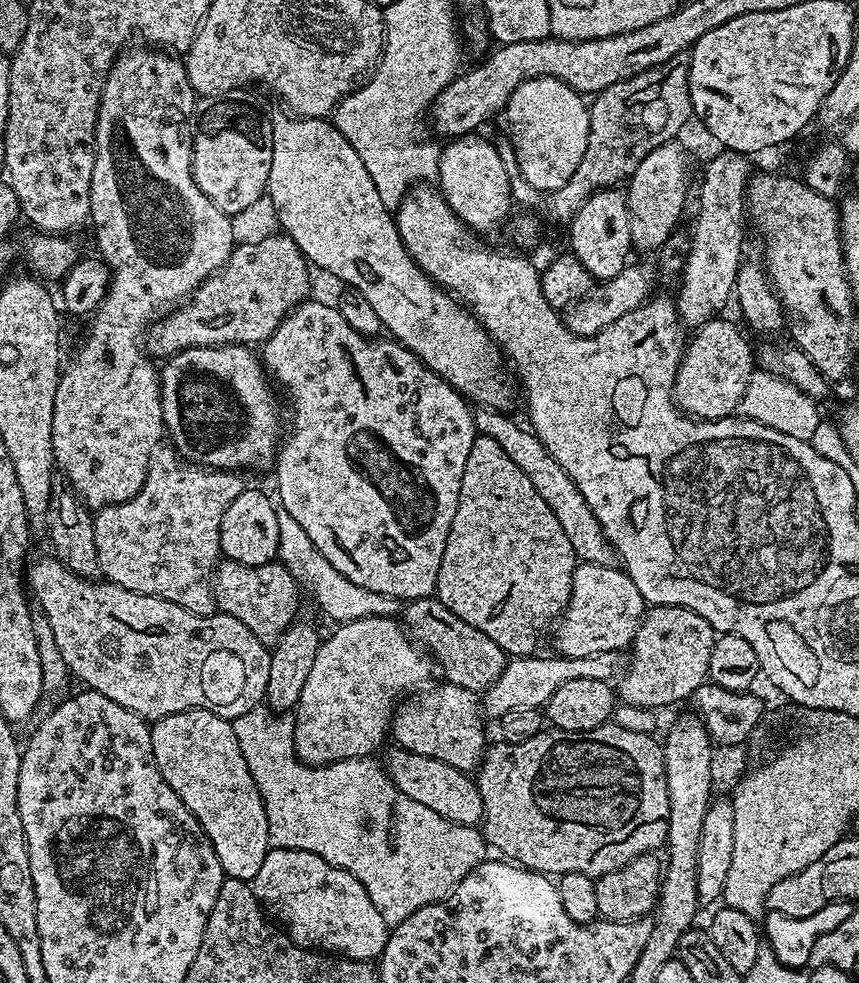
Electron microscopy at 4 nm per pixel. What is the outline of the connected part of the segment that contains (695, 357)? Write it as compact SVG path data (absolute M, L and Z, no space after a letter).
M717 318L706 322L701 328L695 329L687 341L684 356L674 378L672 387L672 402L681 412L700 418L707 414L712 418L731 416L739 409L742 394L746 394L746 386L754 371L754 348L748 345L746 337L740 333L740 328L732 320Z

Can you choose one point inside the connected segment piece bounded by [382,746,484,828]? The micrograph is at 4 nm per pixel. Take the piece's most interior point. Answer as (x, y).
(451, 792)

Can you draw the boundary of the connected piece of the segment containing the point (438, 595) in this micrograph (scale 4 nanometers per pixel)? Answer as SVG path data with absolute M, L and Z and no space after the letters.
M477 435L470 454L466 454L458 510L446 538L446 550L442 550L442 566L438 566L435 599L440 600L446 610L454 610L462 622L470 622L474 630L482 630L486 638L494 638L509 657L531 656L539 649L536 647L540 644L540 635L564 615L577 563L574 546L570 546L558 518L554 518L538 490L534 490L530 478L514 466L514 461L494 438Z

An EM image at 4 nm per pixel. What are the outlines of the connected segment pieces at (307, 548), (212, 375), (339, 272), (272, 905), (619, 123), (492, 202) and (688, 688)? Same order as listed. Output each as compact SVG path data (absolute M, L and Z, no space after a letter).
M277 507L276 517L278 518L279 563L283 564L286 570L290 570L290 574L296 580L297 585L307 595L308 592L312 595L313 602L330 619L336 620L332 622L341 625L351 620L370 618L371 616L395 617L401 611L401 601L394 599L393 596L374 594L374 590L354 586L354 582L342 578L342 574L338 574L338 570L334 570L334 566L330 566L330 562L326 562L326 558L322 558L318 546L314 546L314 542L310 542L306 530L302 530L302 526L298 526L298 522L294 522L294 518L290 518L290 514L286 514L284 508Z
M220 344L216 348L183 348L163 361L164 368L162 364L159 373L164 430L183 460L201 468L221 470L264 468L275 461L282 440L280 416L276 413L273 385L266 375L261 357L252 352L255 351L243 344Z
M283 115L271 117L270 120L272 161L266 189L266 200L272 203L272 208L284 227L281 228L283 235L289 236L298 250L302 250L313 269L321 268L322 271L337 276L344 286L362 294L362 298L370 302L374 314L378 314L383 331L410 349L431 372L442 377L465 400L481 408L508 410L512 404L514 380L506 367L499 344L480 325L477 316L472 315L451 292L444 291L412 261L398 234L393 213L382 202L374 186L374 178L370 178L366 166L362 166L358 150L346 142L331 119Z
M269 847L262 867L250 883L261 905L273 917L277 916L275 919L286 929L288 937L301 948L335 954L345 960L379 961L390 925L378 914L378 906L370 902L366 886L354 874L330 866L326 858L306 850Z
M679 59L634 74L634 78L614 82L614 86L606 86L606 90L595 93L593 100L596 101L591 101L588 110L586 154L582 154L578 170L570 174L570 182L547 197L548 216L561 226L572 223L574 214L586 204L586 198L603 188L615 188L627 182L650 150L673 143L676 135L687 126L688 119L691 121L694 116L688 65Z
M480 134L457 136L441 147L438 191L452 213L476 234L490 231L504 219L505 223L513 211L511 208L514 208L510 178L506 174L501 149L498 150L490 141L483 140Z
M658 604L649 607L644 614L644 621L630 645L627 668L618 677L618 700L621 705L629 704L632 708L668 708L679 700L687 701L708 680L710 670L710 650L718 633L694 610L677 604Z

